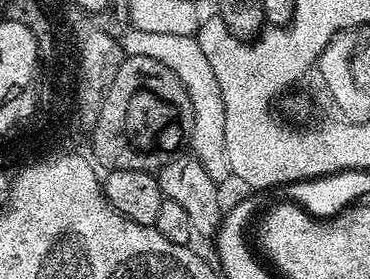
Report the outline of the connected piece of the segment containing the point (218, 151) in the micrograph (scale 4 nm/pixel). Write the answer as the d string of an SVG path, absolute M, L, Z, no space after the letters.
M130 28L120 36L119 45L125 57L150 57L163 62L184 83L193 110L193 130L188 141L191 153L197 157L214 181L220 183L231 173L224 141L224 102L216 74L209 65L197 37L180 34L149 33Z

